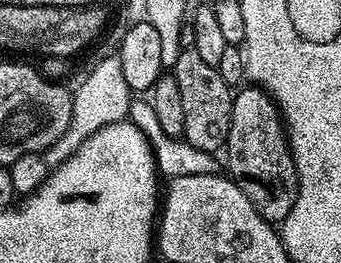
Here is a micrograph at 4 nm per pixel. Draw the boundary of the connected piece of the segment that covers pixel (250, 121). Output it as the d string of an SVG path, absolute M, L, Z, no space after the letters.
M247 84L232 97L226 154L226 173L235 179L241 192L249 196L253 208L257 208L257 212L261 212L267 222L283 223L285 216L293 212L293 204L299 195L299 181L291 146L287 142L283 115L279 113L278 106L266 90Z

